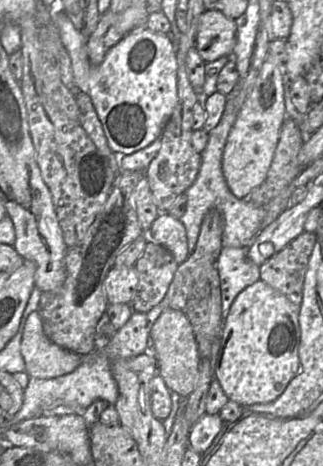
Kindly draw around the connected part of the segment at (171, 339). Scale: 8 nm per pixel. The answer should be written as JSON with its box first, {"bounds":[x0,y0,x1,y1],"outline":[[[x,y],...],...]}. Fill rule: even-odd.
{"bounds":[150,309,200,398],"outline":[[[165,309],[150,330],[151,346],[158,362],[158,374],[171,391],[187,398],[194,390],[200,371],[200,356],[192,325],[184,311]]]}

